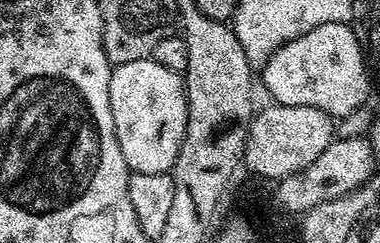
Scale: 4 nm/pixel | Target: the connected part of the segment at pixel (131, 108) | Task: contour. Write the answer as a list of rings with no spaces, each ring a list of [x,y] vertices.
[[[146,57],[133,63],[116,65],[109,79],[109,107],[113,111],[117,143],[121,147],[121,155],[125,155],[128,170],[131,173],[171,173],[186,133],[187,92],[184,78]]]

